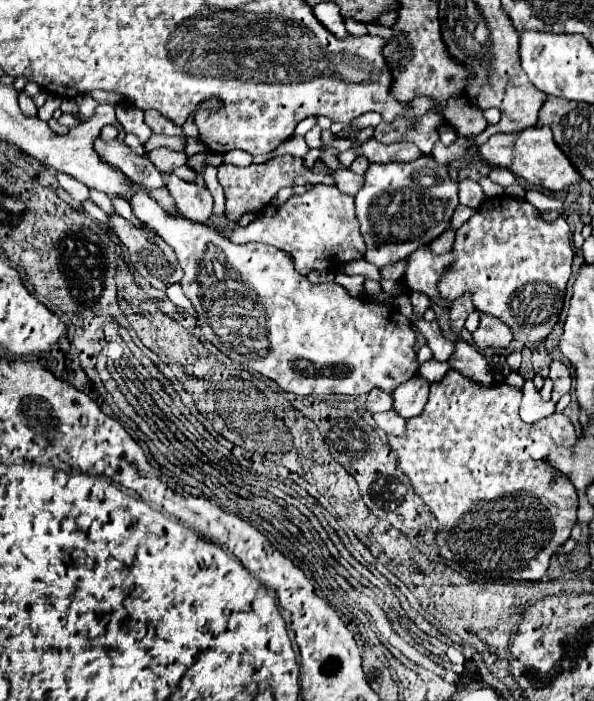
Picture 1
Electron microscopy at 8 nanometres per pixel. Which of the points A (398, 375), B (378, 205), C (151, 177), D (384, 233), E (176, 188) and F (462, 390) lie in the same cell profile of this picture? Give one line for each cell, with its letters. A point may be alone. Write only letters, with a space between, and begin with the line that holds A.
A
B D
C
E
F

